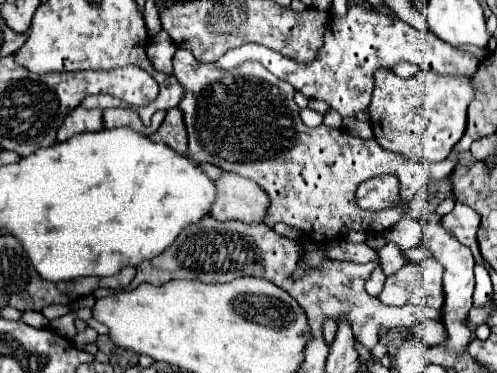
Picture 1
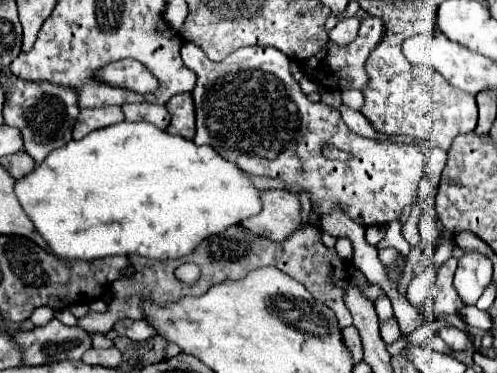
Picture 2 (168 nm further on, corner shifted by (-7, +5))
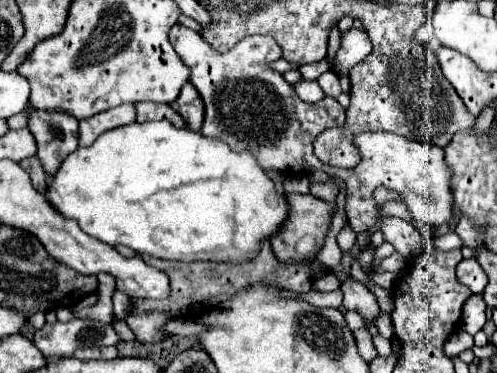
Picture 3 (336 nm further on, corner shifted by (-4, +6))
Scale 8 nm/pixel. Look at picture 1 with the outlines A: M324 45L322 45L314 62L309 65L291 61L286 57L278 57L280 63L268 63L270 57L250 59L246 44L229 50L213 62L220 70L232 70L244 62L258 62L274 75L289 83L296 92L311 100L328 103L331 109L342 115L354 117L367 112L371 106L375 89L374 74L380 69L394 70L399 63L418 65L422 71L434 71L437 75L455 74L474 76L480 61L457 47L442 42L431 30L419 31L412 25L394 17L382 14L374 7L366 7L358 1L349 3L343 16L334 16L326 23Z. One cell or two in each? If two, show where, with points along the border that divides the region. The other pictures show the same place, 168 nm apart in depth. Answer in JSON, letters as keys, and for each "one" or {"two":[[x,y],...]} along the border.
{"A":"one"}

